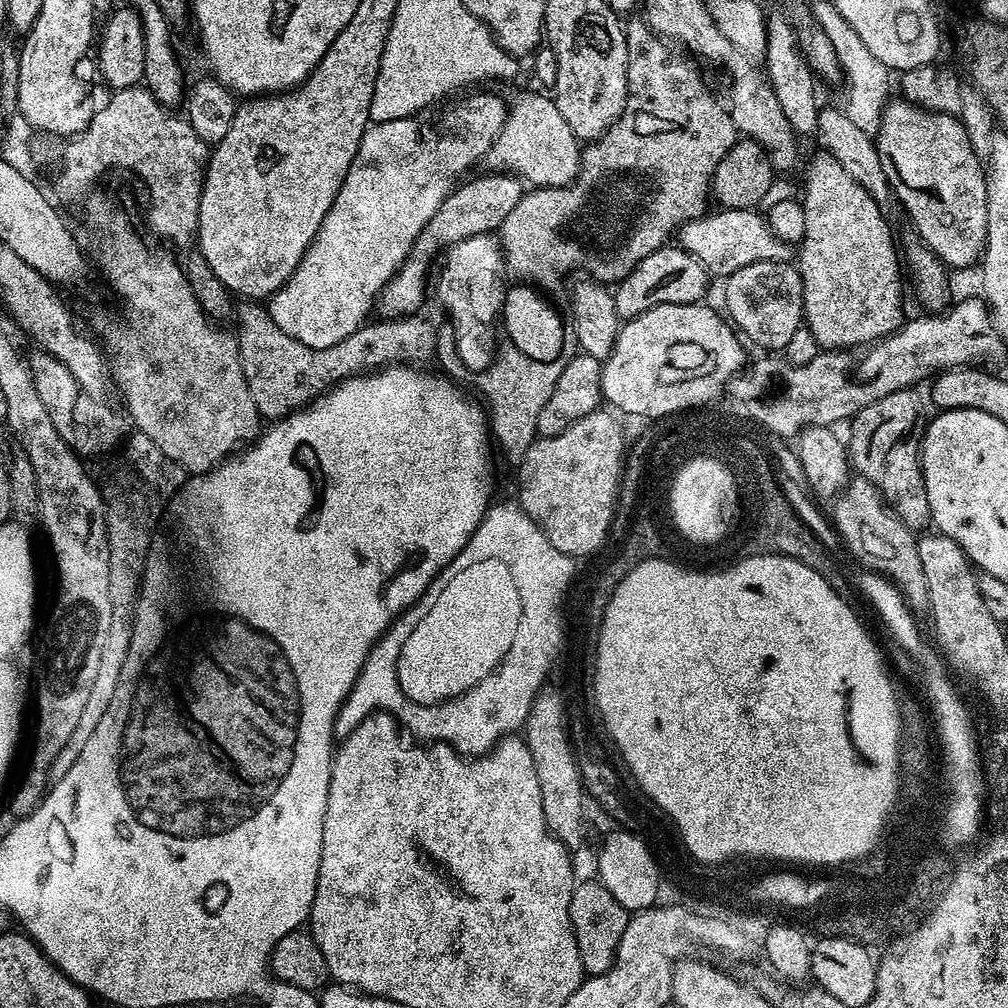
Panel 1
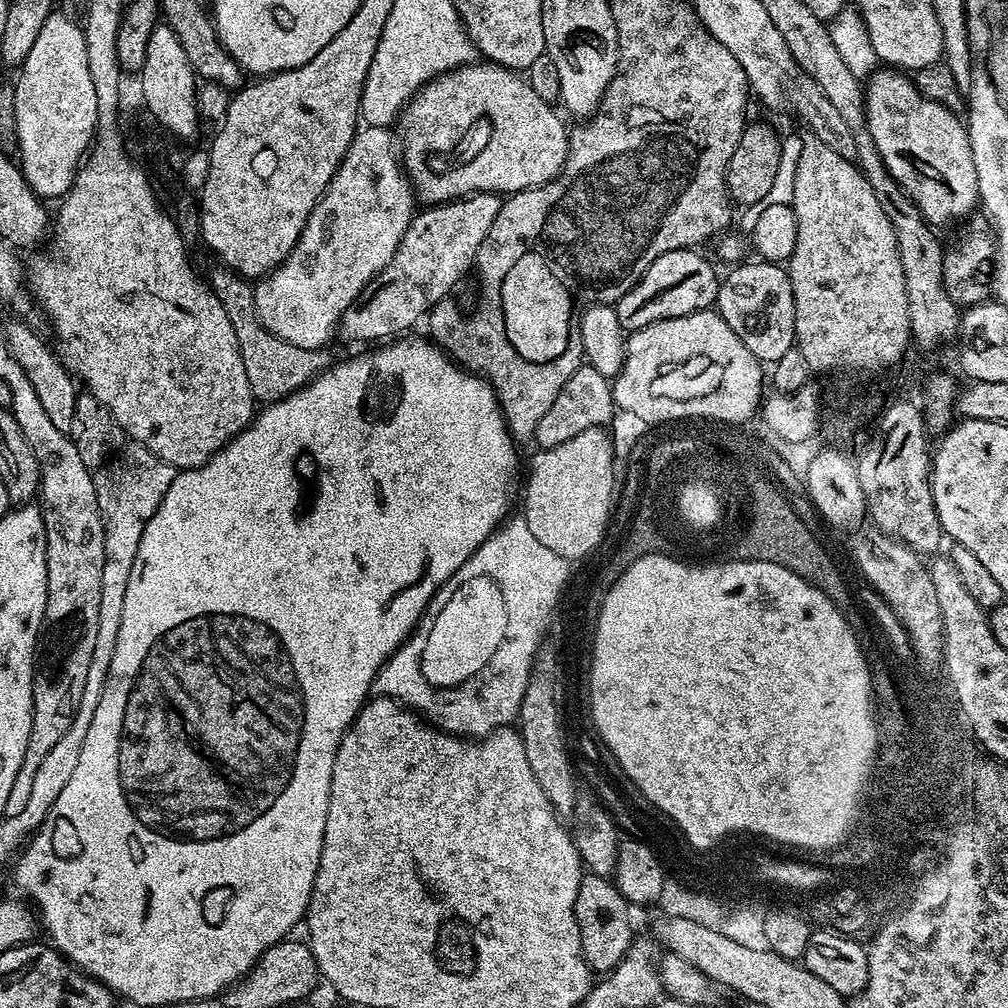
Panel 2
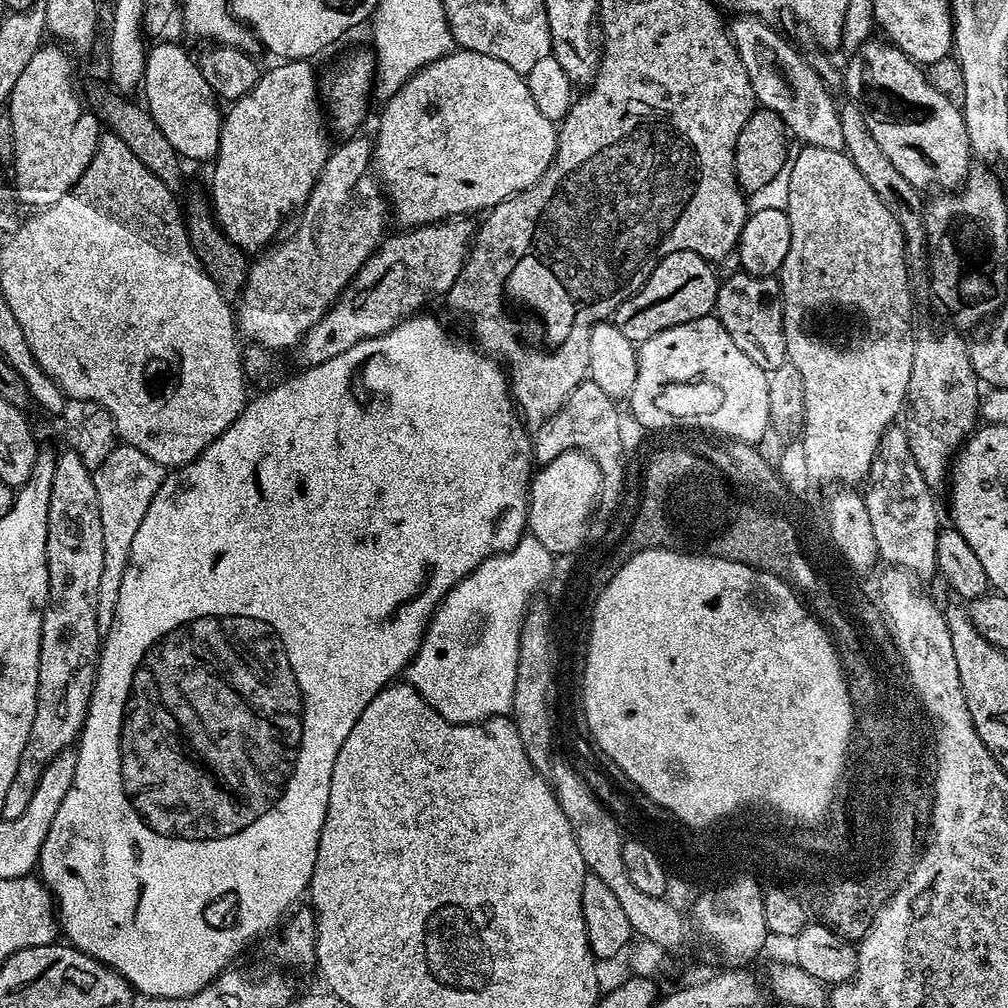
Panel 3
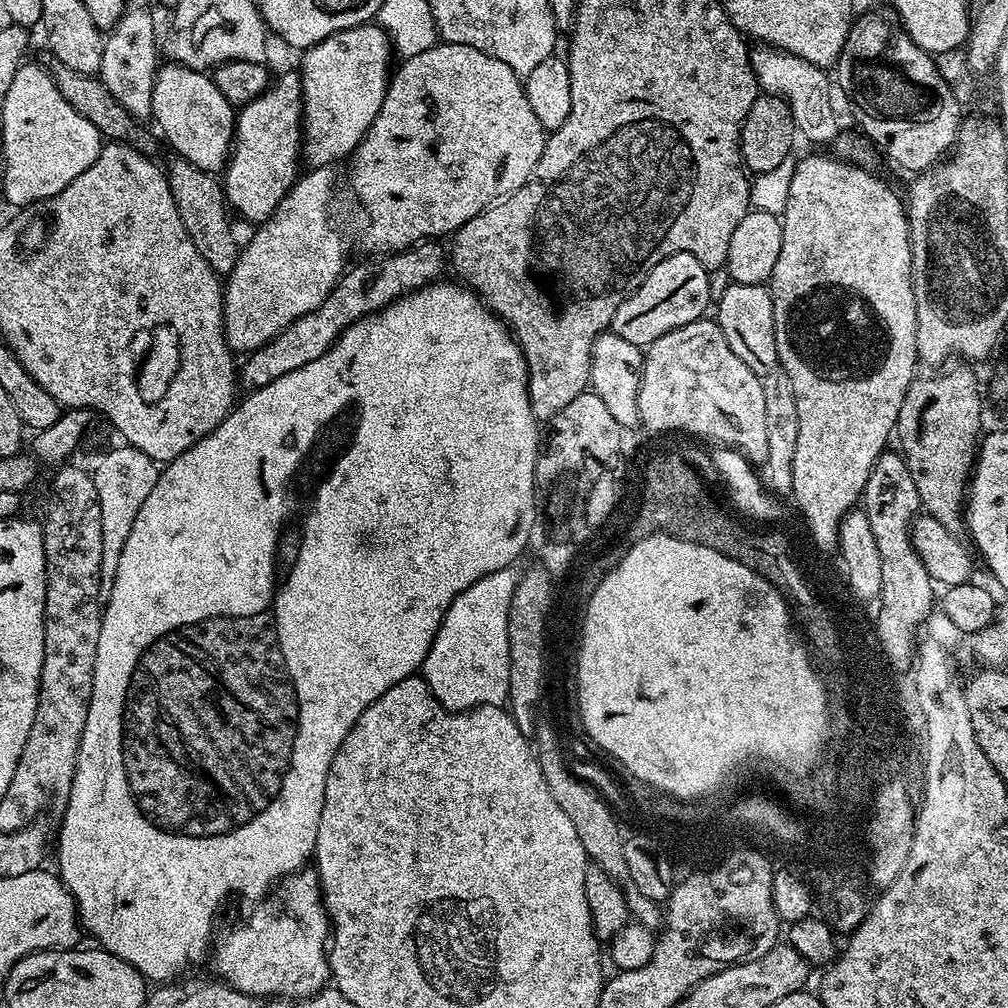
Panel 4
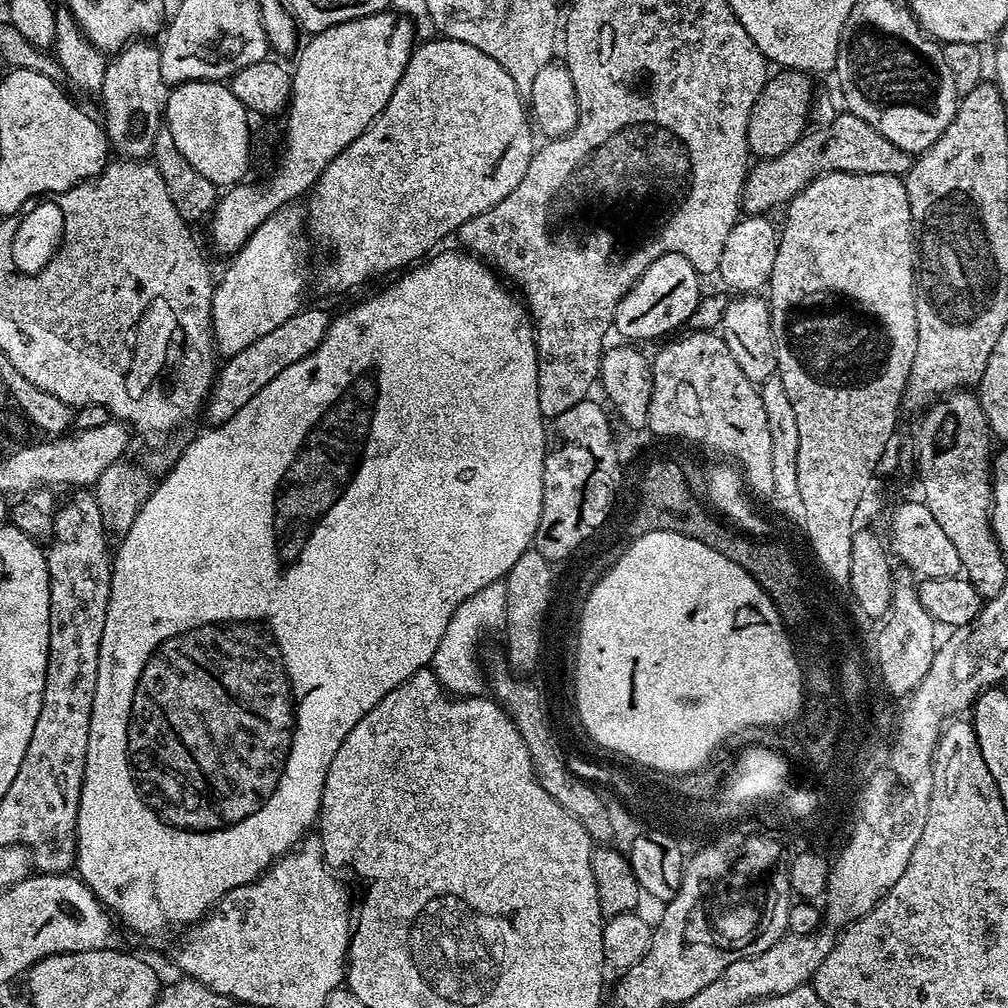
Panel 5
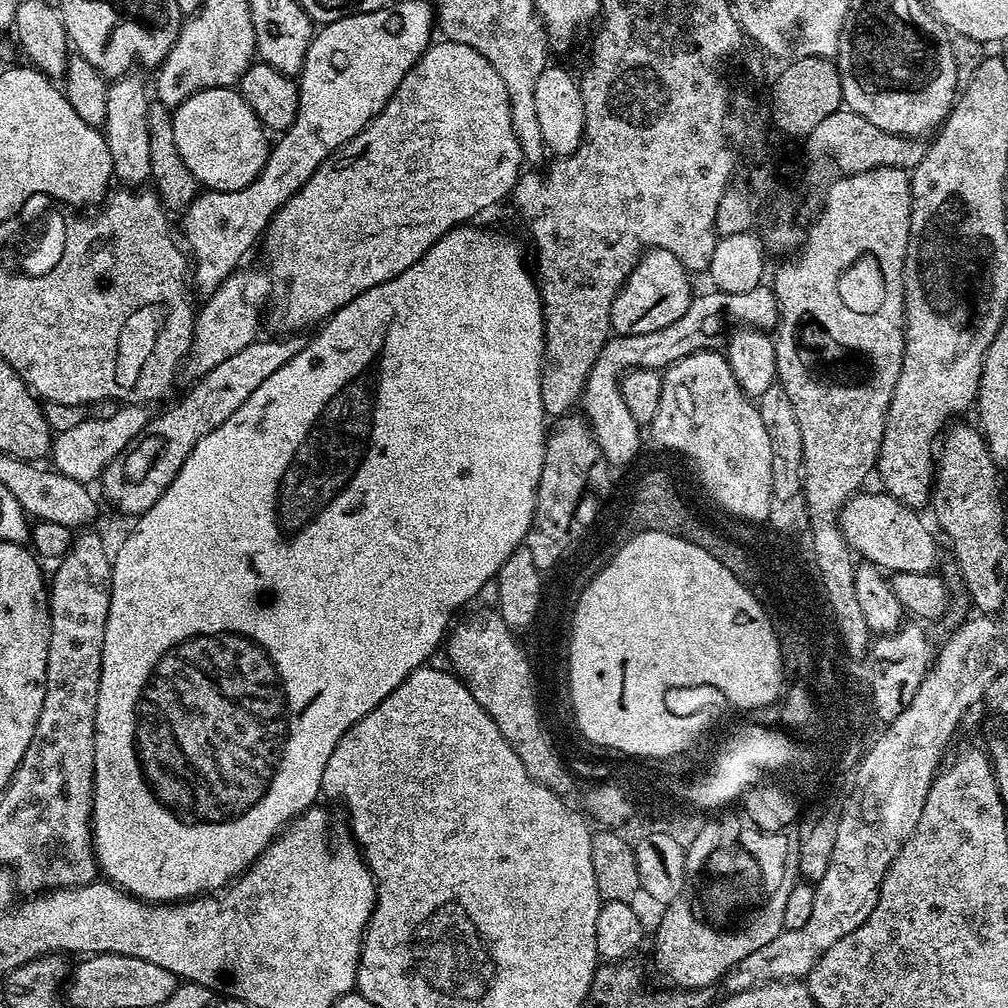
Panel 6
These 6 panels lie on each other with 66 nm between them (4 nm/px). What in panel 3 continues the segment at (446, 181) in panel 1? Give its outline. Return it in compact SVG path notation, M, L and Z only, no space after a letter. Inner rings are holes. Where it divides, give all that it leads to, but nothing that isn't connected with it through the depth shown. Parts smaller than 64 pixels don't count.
M356 134L340 143L344 144L331 149L310 198L299 209L300 221L292 237L273 243L251 261L248 280L234 308L236 326L245 341L269 350L299 345L310 326L314 326L314 322L332 308L336 299L344 293L345 286L356 277L361 266L385 239L384 227L388 220L390 224L390 204L372 169L373 141L369 137L367 140L364 134Z

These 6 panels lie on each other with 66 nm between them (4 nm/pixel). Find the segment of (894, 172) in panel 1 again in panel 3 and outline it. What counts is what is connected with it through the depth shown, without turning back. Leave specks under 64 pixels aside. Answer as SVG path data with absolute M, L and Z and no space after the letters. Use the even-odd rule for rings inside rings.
M887 42L872 43L865 43L853 55L857 56L848 65L843 65L842 86L844 90L848 90L847 99L862 110L862 118L866 118L870 134L874 134L874 142L882 146L882 154L886 154L886 158L894 162L898 174L902 174L902 178L906 178L906 182L910 182L915 188L952 190L963 185L974 157L966 134L961 105L951 96L940 93L928 80L927 71L913 62L902 50Z

